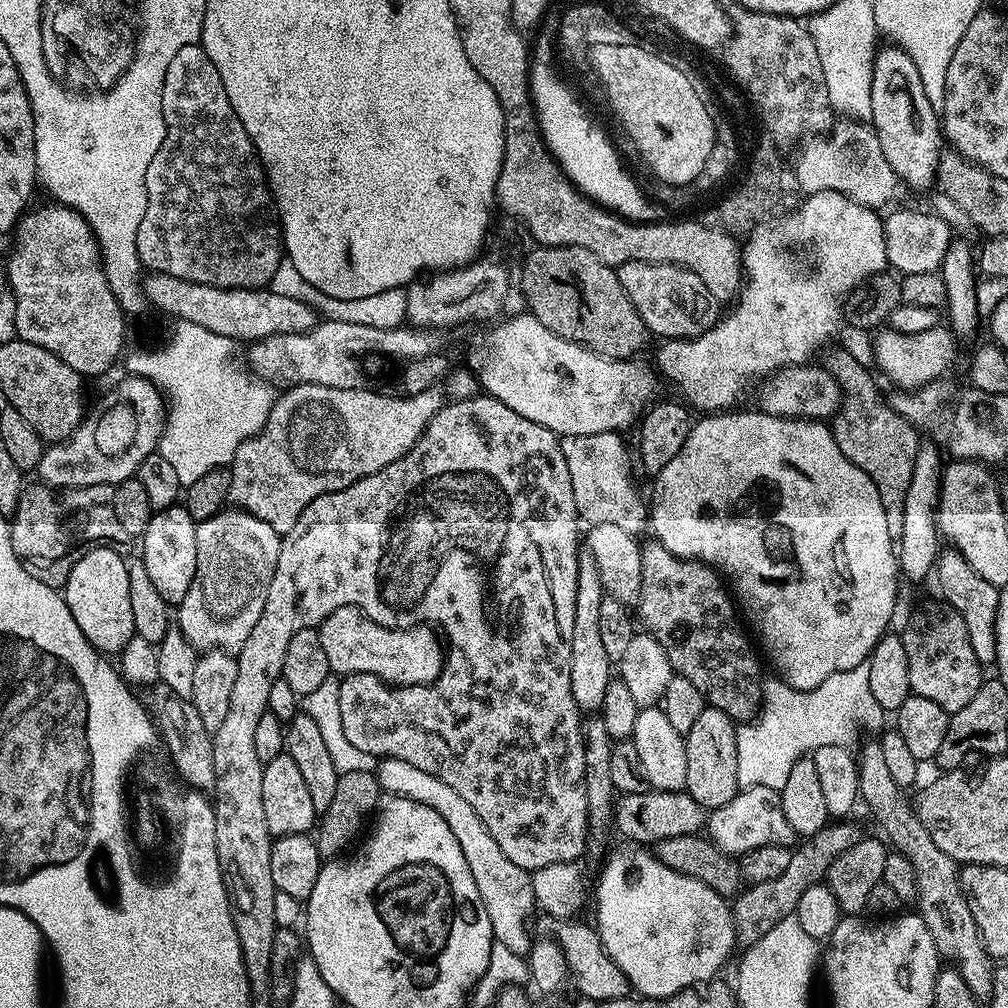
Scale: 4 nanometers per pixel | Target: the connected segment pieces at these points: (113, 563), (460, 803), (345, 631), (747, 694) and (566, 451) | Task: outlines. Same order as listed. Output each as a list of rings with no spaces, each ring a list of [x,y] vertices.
[[[114,548],[90,550],[90,554],[74,562],[62,589],[66,610],[78,622],[80,634],[105,654],[123,652],[130,638],[136,635],[134,614],[130,611],[129,561],[120,556],[123,555]]]
[[[398,758],[381,759],[376,765],[374,775],[385,793],[422,800],[425,804],[437,808],[442,818],[446,818],[450,830],[454,830],[461,846],[471,850],[472,873],[480,887],[495,935],[514,954],[527,957],[534,943],[533,937],[528,937],[528,932],[524,929],[524,919],[527,918],[528,911],[534,908],[532,885],[516,880],[516,876],[525,875],[526,869],[522,866],[514,866],[514,862],[510,862],[510,858],[502,854],[502,846],[498,846],[498,842],[492,840],[492,835],[486,830],[482,818],[478,818],[470,802],[466,802],[466,798],[462,798],[462,794],[458,794],[454,786],[446,786],[442,778],[434,778],[434,774],[426,774],[426,770],[418,770],[418,766],[410,766],[410,762],[402,762]]]
[[[342,606],[318,625],[318,631],[326,662],[330,662],[336,674],[370,674],[393,686],[403,686],[433,684],[444,668],[446,648],[432,626],[387,628],[374,622],[360,608]]]
[[[659,542],[651,543],[645,543],[640,549],[642,590],[638,605],[640,611],[638,620],[639,623],[640,620],[644,623],[641,624],[643,631],[649,632],[651,636],[658,638],[658,642],[662,642],[662,650],[666,650],[666,658],[670,658],[673,673],[682,678],[690,678],[690,682],[694,682],[694,686],[702,690],[705,701],[711,707],[722,710],[736,722],[753,719],[762,703],[761,657],[758,652],[756,657],[747,634],[740,629],[740,624],[736,621],[737,605],[725,581],[707,564],[695,560],[683,560],[670,554],[670,550],[666,550],[666,546],[662,546]]]
[[[603,432],[596,435],[568,435],[560,439],[560,449],[566,466],[569,467],[570,484],[574,493],[574,504],[577,517],[589,525],[602,524],[619,526],[622,530],[632,535],[641,535],[641,531],[647,529],[650,522],[650,510],[644,503],[639,492],[634,486],[630,476],[630,464],[628,462],[628,452],[617,432]]]

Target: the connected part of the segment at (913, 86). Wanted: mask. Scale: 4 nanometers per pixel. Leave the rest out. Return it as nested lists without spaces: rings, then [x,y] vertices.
[[[881,47],[874,58],[874,78],[870,86],[870,126],[876,132],[878,146],[882,146],[882,154],[886,154],[886,162],[890,162],[890,170],[894,170],[901,185],[932,188],[936,183],[936,171],[942,153],[942,120],[938,109],[930,106],[926,90],[922,90],[922,78],[918,78],[918,66],[914,66],[914,58],[910,58],[910,54],[906,54],[901,48],[887,47]]]

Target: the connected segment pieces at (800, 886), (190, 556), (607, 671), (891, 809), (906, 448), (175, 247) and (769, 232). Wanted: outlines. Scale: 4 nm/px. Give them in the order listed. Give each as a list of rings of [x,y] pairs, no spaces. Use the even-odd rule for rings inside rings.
[[[840,818],[835,822],[825,824],[822,830],[807,837],[793,851],[786,870],[782,870],[782,874],[778,874],[778,878],[770,878],[770,882],[748,884],[740,895],[731,901],[730,907],[736,922],[736,939],[741,945],[756,944],[758,938],[762,938],[762,934],[774,930],[774,926],[778,926],[778,922],[782,922],[782,918],[793,915],[798,906],[798,898],[802,898],[802,894],[806,894],[806,890],[810,890],[810,886],[821,883],[827,877],[834,858],[838,858],[843,852],[850,850],[850,846],[854,846],[860,841],[862,832],[860,832],[859,826],[851,824],[850,821],[851,819],[848,818]]]
[[[187,507],[162,508],[153,511],[142,537],[142,559],[146,570],[154,582],[154,587],[158,589],[158,594],[162,594],[162,598],[170,606],[179,606],[182,598],[186,598],[186,590],[190,590],[190,582],[194,582],[198,562],[197,523],[188,513]]]
[[[581,551],[578,558],[578,594],[574,598],[574,638],[570,638],[570,690],[577,708],[588,714],[595,713],[602,706],[606,686],[614,676],[614,662],[606,654],[598,630],[605,594],[598,562],[594,562],[591,552]]]
[[[880,743],[866,744],[859,749],[861,752],[858,752],[860,800],[880,823],[885,836],[883,839],[910,862],[916,875],[916,900],[918,905],[920,904],[918,915],[926,922],[936,943],[937,953],[943,959],[944,956],[948,959],[951,967],[960,973],[962,982],[970,986],[974,995],[978,998],[991,997],[994,968],[993,965],[988,965],[988,951],[982,946],[980,936],[976,932],[976,923],[970,914],[970,906],[966,902],[964,891],[960,889],[960,868],[956,860],[950,858],[950,854],[934,846],[934,838],[926,834],[926,826],[917,818],[909,797],[907,800],[904,797],[907,795],[897,786],[894,778],[890,778],[890,770],[886,767]]]
[[[831,352],[827,353],[826,367],[842,393],[840,411],[830,424],[832,436],[838,442],[838,450],[842,450],[842,454],[846,454],[846,458],[874,482],[882,498],[882,510],[886,510],[886,530],[890,530],[893,542],[898,542],[902,538],[906,490],[910,490],[914,458],[922,443],[921,433],[906,418],[899,416],[885,397],[884,400],[880,397],[875,378],[850,353]]]
[[[200,44],[182,46],[178,54],[174,54],[174,62],[170,62],[170,70],[166,70],[166,82],[162,86],[162,114],[166,134],[158,154],[154,154],[154,162],[150,162],[150,170],[146,170],[146,214],[142,214],[142,226],[138,230],[138,258],[145,269],[161,272],[161,277],[171,278],[176,282],[189,284],[205,284],[220,288],[252,288],[267,289],[274,278],[274,270],[278,270],[286,253],[282,243],[280,221],[272,198],[272,189],[268,187],[268,175],[260,163],[260,156],[250,142],[250,134],[242,126],[238,114],[234,114],[234,106],[230,106],[230,98],[226,98],[226,86],[222,86],[222,78],[210,62],[206,50]]]
[[[822,190],[821,192],[814,192],[814,193],[805,195],[803,198],[805,200],[801,202],[800,209],[798,209],[797,212],[788,212],[785,214],[785,216],[780,216],[781,214],[773,215],[771,218],[765,220],[764,223],[760,224],[752,232],[747,233],[745,240],[748,240],[748,241],[746,241],[746,242],[743,241],[743,244],[742,244],[742,283],[740,285],[739,293],[734,301],[734,306],[732,306],[732,307],[736,307],[736,308],[730,309],[729,312],[727,309],[727,311],[725,311],[723,313],[722,318],[716,321],[715,326],[713,326],[710,330],[706,330],[700,336],[694,336],[687,340],[664,340],[663,343],[661,343],[661,345],[662,345],[661,348],[657,350],[656,364],[654,363],[655,371],[657,373],[659,373],[659,375],[661,377],[663,377],[663,379],[665,376],[665,378],[668,379],[669,382],[672,383],[673,386],[676,387],[678,391],[680,391],[681,397],[679,396],[679,399],[681,401],[683,401],[683,403],[685,405],[687,405],[687,407],[689,409],[695,410],[697,413],[700,413],[700,414],[717,414],[719,412],[726,412],[726,411],[735,409],[737,407],[737,405],[739,405],[736,403],[738,403],[739,400],[742,399],[743,396],[746,395],[747,392],[750,391],[752,387],[754,387],[753,389],[755,389],[757,387],[757,385],[759,385],[761,383],[761,381],[763,381],[765,378],[771,376],[773,372],[775,372],[781,368],[791,368],[792,365],[794,365],[794,364],[809,363],[809,361],[811,361],[813,359],[813,357],[815,357],[815,356],[812,356],[815,354],[815,352],[822,351],[821,353],[823,353],[825,351],[825,349],[827,349],[829,347],[829,345],[827,346],[827,344],[830,343],[831,340],[835,338],[836,331],[838,331],[840,328],[840,320],[841,320],[841,324],[842,324],[842,317],[845,315],[845,312],[846,312],[846,307],[844,308],[844,299],[846,299],[847,296],[850,295],[851,292],[854,291],[855,288],[859,286],[860,280],[869,279],[868,281],[871,281],[873,278],[881,275],[881,273],[883,273],[885,271],[885,269],[887,269],[889,267],[889,262],[888,262],[888,258],[887,258],[887,250],[886,250],[886,238],[884,237],[884,221],[882,219],[881,213],[879,211],[877,211],[877,209],[867,208],[867,206],[865,206],[865,204],[859,204],[858,202],[854,202],[852,199],[849,198],[849,196],[844,196],[840,192],[834,192],[832,190]]]

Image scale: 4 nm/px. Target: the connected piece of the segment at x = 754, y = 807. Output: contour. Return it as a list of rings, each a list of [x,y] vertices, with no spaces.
[[[770,786],[743,789],[726,806],[711,809],[706,816],[706,832],[713,844],[737,858],[771,844],[792,848],[798,840],[794,826],[782,814],[779,791]]]

